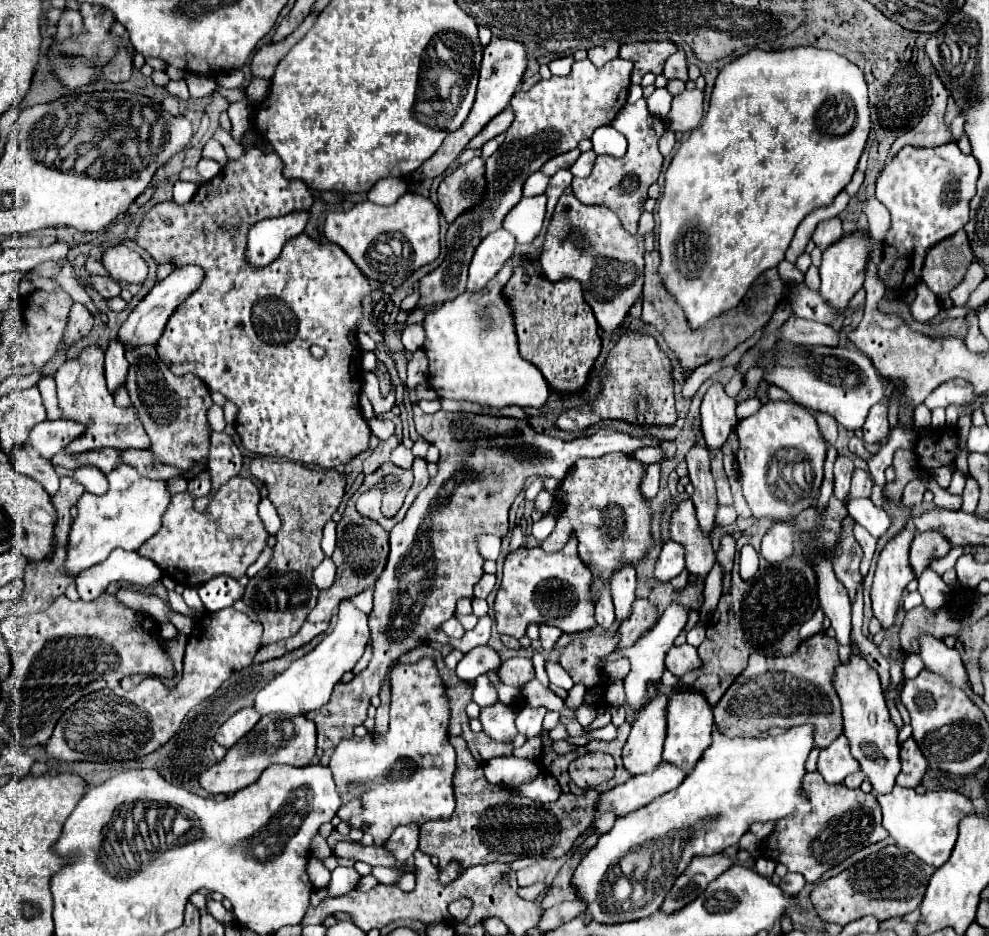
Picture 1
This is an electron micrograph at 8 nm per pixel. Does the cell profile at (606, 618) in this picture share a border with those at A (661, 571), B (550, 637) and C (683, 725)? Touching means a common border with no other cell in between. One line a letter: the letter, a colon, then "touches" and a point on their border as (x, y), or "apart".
A: apart
B: apart
C: apart

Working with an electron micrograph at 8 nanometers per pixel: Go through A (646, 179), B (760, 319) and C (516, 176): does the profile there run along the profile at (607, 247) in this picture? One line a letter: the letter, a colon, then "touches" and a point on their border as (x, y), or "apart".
A: touches (609, 209)
B: touches (643, 273)
C: apart

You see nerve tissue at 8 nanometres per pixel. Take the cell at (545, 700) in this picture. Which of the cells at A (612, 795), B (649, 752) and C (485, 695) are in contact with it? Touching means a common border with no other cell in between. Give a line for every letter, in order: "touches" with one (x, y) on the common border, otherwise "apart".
A: apart
B: apart
C: apart

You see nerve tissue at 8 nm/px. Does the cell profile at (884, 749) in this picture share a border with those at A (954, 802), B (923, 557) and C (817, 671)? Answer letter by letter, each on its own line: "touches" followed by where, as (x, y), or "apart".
A: touches (887, 792)
B: apart
C: touches (839, 698)

